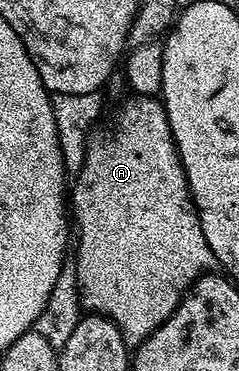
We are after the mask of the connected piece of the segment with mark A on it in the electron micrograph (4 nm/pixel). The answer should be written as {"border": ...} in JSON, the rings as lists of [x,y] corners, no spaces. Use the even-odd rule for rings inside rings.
{"border":[[[133,95],[130,103],[117,115],[117,120],[113,123],[110,131],[105,131],[102,135],[94,134],[88,141],[86,149],[85,164],[75,175],[77,184],[71,187],[71,219],[75,224],[75,260],[77,263],[77,283],[82,308],[86,312],[94,315],[102,315],[111,320],[121,334],[125,337],[125,342],[130,348],[136,349],[175,309],[181,304],[181,299],[188,291],[190,285],[200,276],[208,275],[218,266],[215,253],[211,253],[211,245],[207,245],[207,237],[203,237],[201,219],[197,215],[197,209],[193,205],[193,196],[189,194],[189,182],[185,176],[185,170],[181,164],[181,158],[177,152],[177,146],[171,133],[171,125],[167,121],[165,104],[160,98],[152,95]]]}

